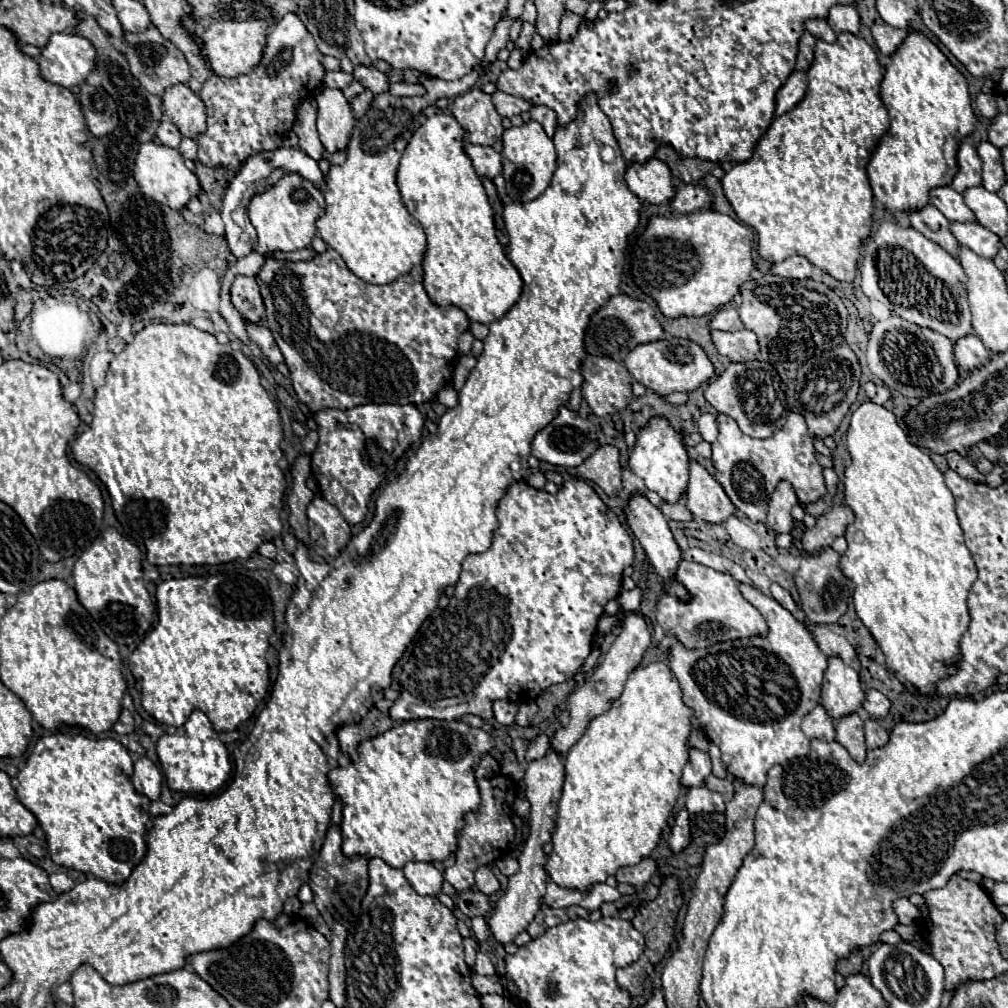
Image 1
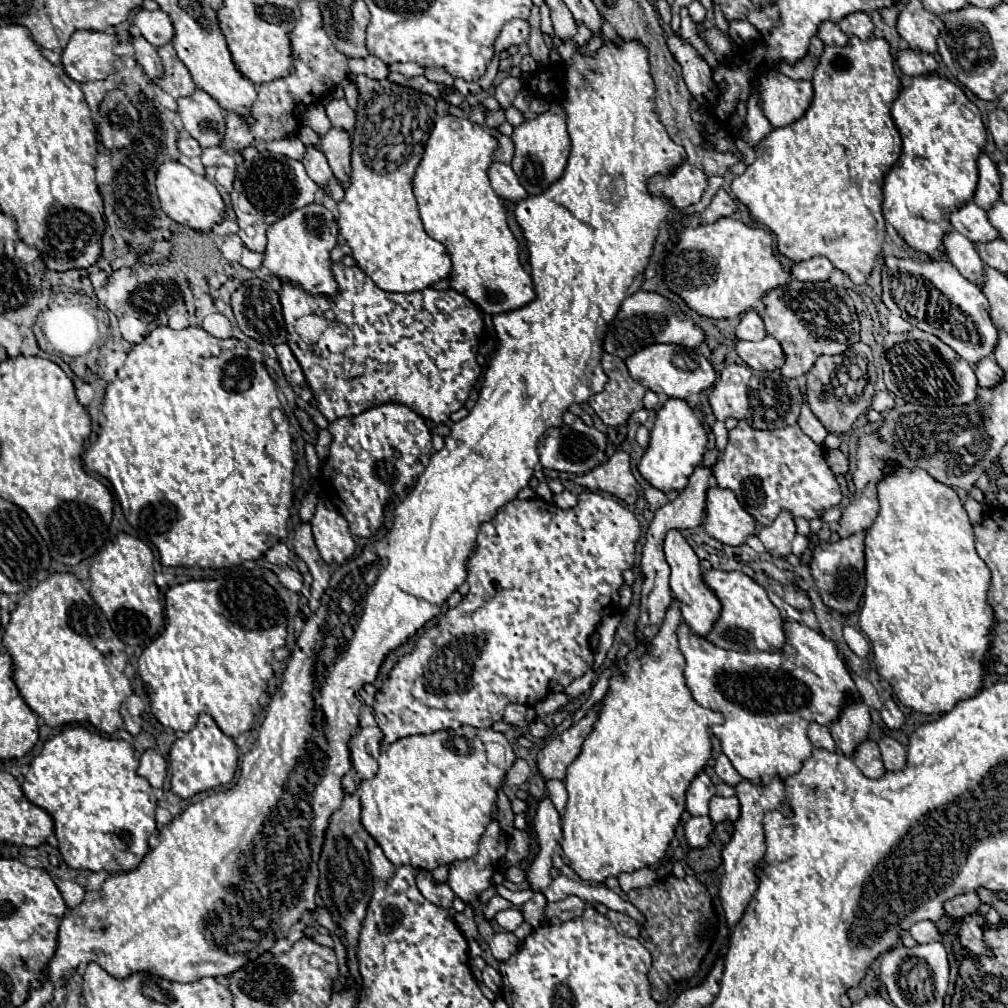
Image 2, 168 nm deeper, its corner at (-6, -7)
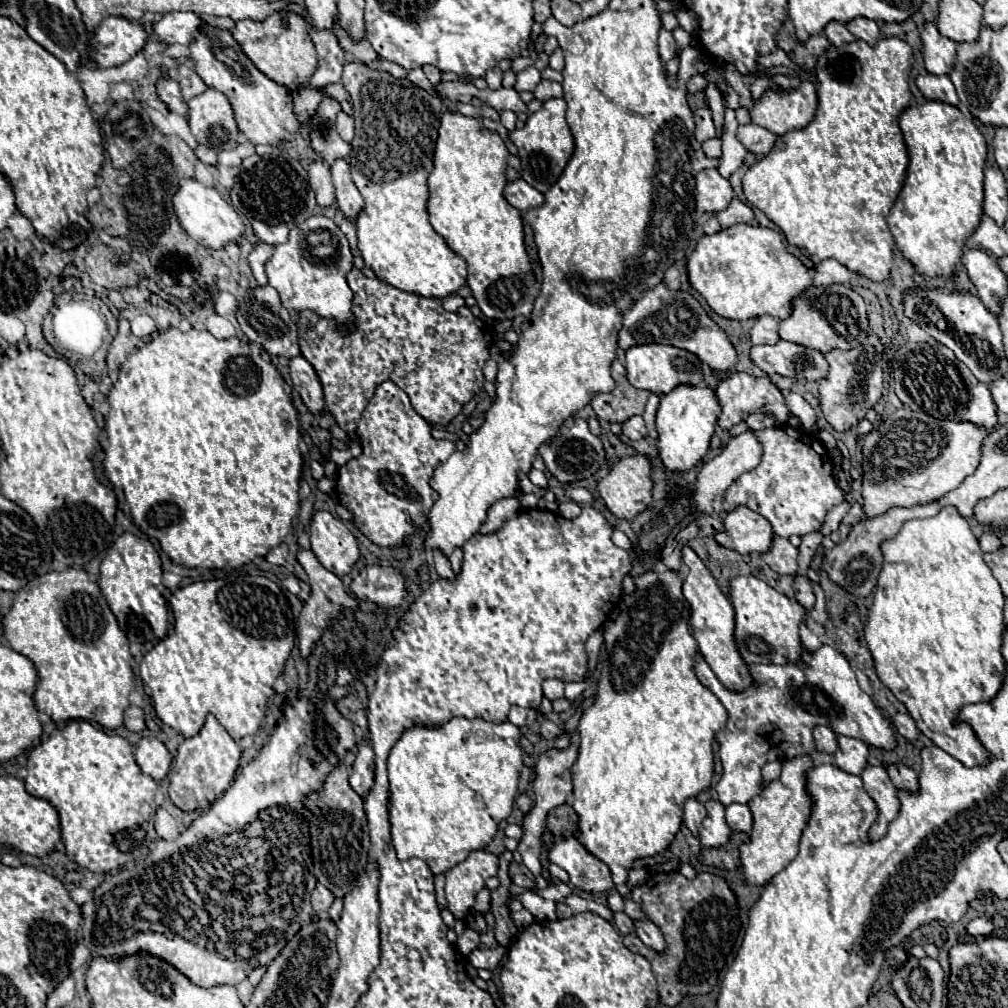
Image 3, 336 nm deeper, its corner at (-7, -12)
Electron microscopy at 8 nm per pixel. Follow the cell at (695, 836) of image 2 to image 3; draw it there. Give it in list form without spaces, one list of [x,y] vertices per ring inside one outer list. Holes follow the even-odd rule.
[[[706,801],[706,819],[698,831],[698,841],[702,847],[720,847],[728,841],[730,827],[724,821],[724,805],[720,801]]]

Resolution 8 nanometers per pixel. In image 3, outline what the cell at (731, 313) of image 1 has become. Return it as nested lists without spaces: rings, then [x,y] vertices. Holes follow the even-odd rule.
[[[758,317],[752,331],[750,331],[750,339],[754,345],[760,345],[760,343],[768,343],[768,345],[774,345],[778,343],[778,319],[776,317]]]

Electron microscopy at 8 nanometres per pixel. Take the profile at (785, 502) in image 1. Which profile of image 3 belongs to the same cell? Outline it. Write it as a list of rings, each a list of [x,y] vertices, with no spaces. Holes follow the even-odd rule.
[[[774,537],[770,551],[762,555],[772,571],[780,575],[796,575],[798,569],[798,549],[784,537]]]

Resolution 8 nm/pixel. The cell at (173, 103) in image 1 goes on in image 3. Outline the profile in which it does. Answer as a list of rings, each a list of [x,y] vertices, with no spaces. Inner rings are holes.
[[[216,89],[188,101],[188,125],[196,141],[210,149],[234,149],[238,127],[228,99]]]

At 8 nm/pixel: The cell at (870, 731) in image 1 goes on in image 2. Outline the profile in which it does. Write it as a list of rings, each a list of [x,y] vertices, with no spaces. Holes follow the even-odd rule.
[[[893,738],[879,740],[879,750],[881,750],[883,764],[885,764],[885,768],[889,772],[897,772],[897,770],[905,768],[907,752],[905,752],[905,748],[897,740],[893,740]]]

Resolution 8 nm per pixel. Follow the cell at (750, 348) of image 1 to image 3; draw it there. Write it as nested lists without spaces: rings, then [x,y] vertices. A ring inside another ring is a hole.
[[[778,341],[776,345],[754,345],[750,349],[750,359],[766,375],[788,375],[806,381],[818,381],[818,377],[826,377],[828,373],[828,365],[822,353],[814,349],[802,349],[802,345],[794,345],[790,341]]]

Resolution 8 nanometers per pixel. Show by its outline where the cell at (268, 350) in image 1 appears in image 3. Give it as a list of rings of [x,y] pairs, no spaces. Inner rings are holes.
[[[292,357],[288,363],[290,369],[290,377],[294,383],[294,389],[300,393],[304,405],[312,411],[312,413],[320,413],[324,409],[324,399],[322,399],[322,387],[320,381],[312,369],[312,365],[302,357]]]

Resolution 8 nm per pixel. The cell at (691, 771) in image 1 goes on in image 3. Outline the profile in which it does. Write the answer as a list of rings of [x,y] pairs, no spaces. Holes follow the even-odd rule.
[[[690,797],[686,803],[684,803],[684,823],[688,825],[690,833],[696,835],[702,821],[706,817],[706,807],[704,803],[700,803],[696,797]]]

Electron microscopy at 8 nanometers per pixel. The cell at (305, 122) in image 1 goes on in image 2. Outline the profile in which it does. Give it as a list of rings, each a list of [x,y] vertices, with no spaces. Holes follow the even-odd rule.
[[[309,146],[309,150],[305,152],[303,166],[305,166],[307,174],[311,176],[311,180],[313,180],[315,184],[319,184],[321,188],[327,186],[329,178],[333,178],[333,172],[331,172],[331,168],[329,168],[329,162],[327,162],[325,154],[319,152],[319,150],[313,150],[311,146]]]

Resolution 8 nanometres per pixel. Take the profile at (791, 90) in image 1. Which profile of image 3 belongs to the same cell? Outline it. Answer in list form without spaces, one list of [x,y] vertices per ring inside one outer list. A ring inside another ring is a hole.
[[[802,81],[802,85],[790,93],[784,93],[780,89],[766,89],[758,101],[754,101],[752,107],[744,109],[740,107],[736,117],[740,123],[756,123],[776,135],[784,135],[792,129],[802,129],[806,127],[812,119],[814,119],[814,113],[816,113],[816,105],[818,105],[818,99],[816,99],[816,87],[810,83],[810,81]]]

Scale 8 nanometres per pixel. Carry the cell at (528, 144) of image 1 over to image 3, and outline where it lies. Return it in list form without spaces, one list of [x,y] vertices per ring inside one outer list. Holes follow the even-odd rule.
[[[550,99],[544,107],[532,113],[522,129],[514,129],[510,133],[512,143],[518,147],[518,157],[522,161],[522,179],[540,193],[546,193],[562,175],[568,159],[574,151],[574,137],[566,123],[566,101]]]

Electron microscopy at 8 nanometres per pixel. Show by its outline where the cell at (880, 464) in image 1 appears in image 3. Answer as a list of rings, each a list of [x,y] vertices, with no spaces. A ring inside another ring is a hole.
[[[946,505],[934,517],[904,523],[898,535],[884,541],[880,549],[884,563],[874,587],[874,603],[868,609],[868,621],[864,625],[864,637],[872,651],[876,673],[894,697],[906,705],[916,727],[932,739],[934,745],[966,767],[982,765],[988,761],[986,749],[982,749],[970,725],[952,725],[952,719],[966,703],[990,701],[1002,685],[1006,663],[1000,647],[1006,627],[1002,623],[1004,595],[1000,585],[982,559],[978,539],[956,507]]]

